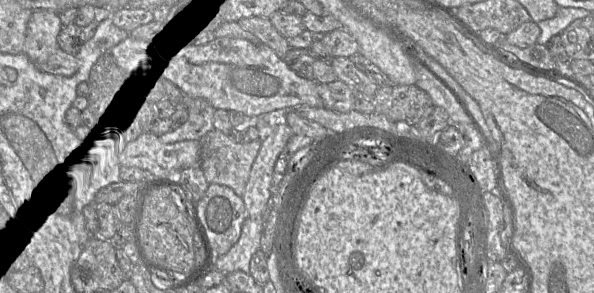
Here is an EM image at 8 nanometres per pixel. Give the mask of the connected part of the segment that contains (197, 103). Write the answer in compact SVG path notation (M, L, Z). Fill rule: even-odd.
M186 96L183 103L188 109L188 120L182 126L160 135L162 142L201 140L214 129L213 119L216 109L210 103L200 98Z

